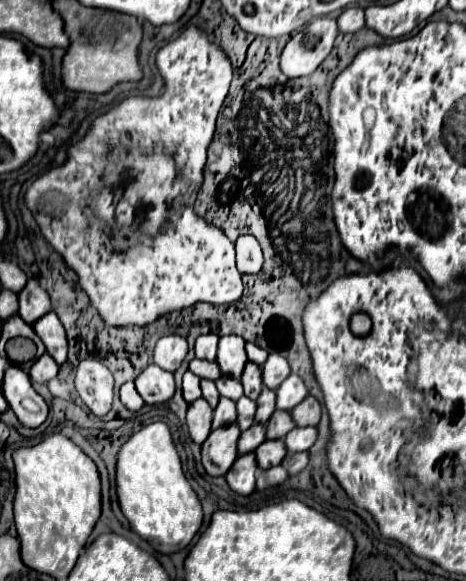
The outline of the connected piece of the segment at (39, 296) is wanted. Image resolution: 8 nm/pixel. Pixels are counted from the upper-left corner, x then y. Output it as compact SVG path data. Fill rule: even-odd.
M31 279L25 289L19 293L19 315L25 323L33 325L37 319L51 311L51 301L47 291L39 285L37 279Z

